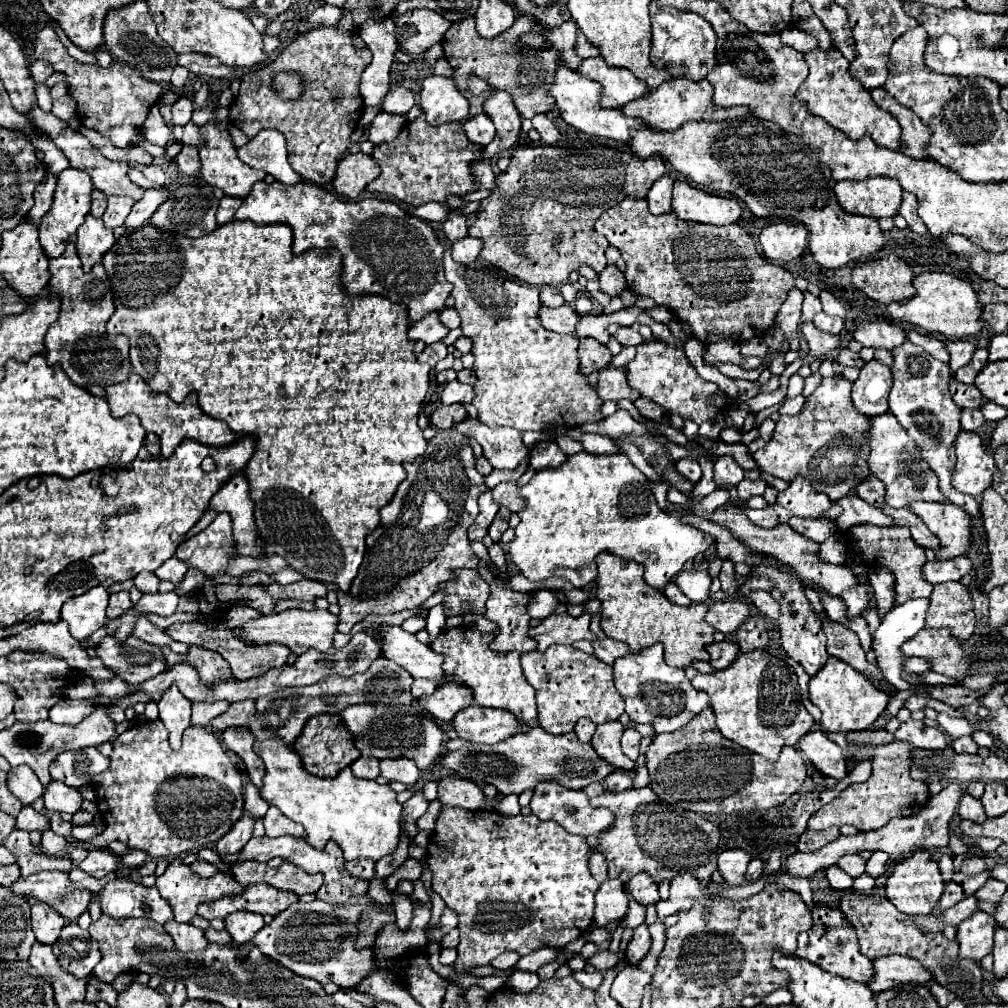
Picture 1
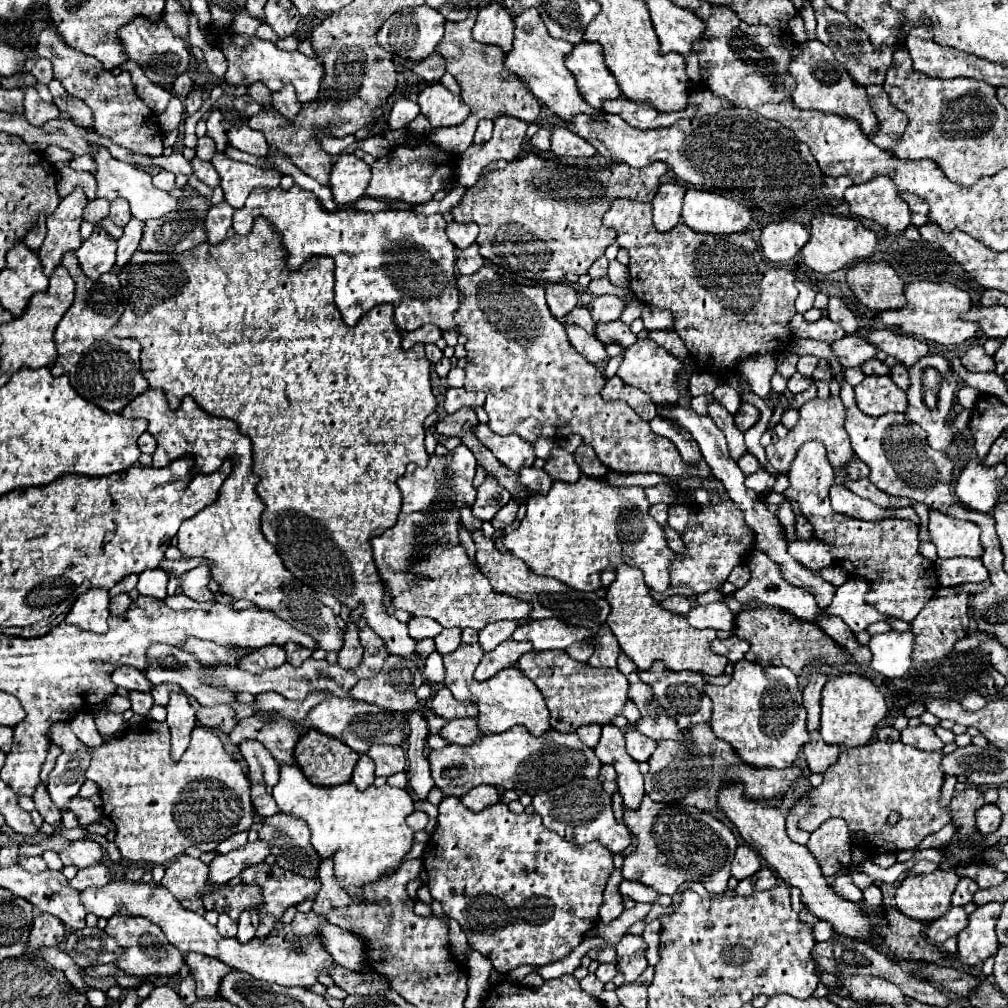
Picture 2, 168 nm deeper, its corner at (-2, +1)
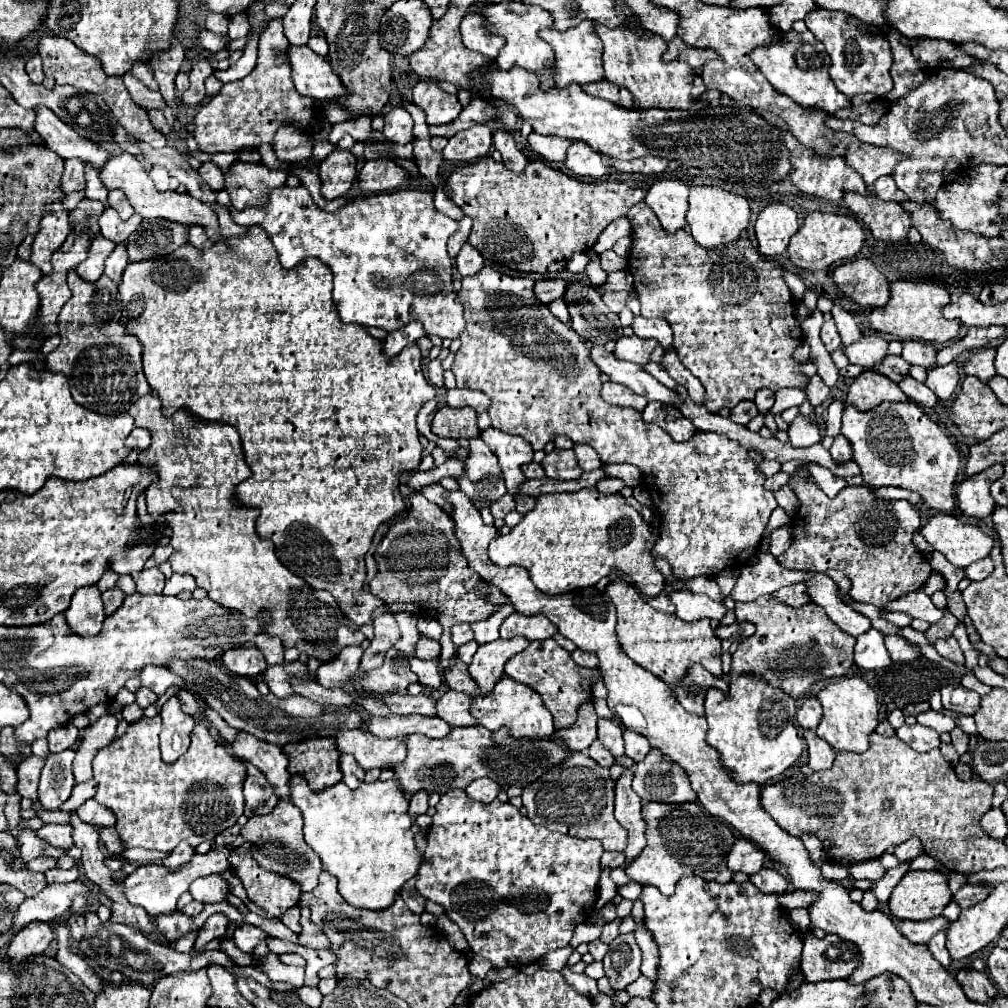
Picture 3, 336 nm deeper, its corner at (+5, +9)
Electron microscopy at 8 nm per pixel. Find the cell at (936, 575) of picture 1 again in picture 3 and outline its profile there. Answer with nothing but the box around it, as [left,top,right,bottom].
[964,557,994,581]

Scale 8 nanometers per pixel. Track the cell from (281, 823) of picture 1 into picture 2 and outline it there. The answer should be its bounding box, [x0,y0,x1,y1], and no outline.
[259,813,321,879]

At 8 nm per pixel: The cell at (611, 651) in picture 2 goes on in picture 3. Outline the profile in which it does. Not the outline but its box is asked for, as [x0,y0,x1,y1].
[572,649,598,667]

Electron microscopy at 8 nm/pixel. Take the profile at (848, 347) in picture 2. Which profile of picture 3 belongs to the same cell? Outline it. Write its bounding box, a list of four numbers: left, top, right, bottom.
[842,335,888,369]

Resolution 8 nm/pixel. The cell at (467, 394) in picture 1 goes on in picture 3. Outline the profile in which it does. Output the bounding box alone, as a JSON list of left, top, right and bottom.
[446,389,490,413]

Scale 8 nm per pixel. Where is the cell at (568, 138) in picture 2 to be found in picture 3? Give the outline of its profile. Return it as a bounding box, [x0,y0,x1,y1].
[564,141,606,177]

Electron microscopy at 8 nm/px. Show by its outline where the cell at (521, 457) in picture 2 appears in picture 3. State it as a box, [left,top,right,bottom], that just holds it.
[480,427,532,495]

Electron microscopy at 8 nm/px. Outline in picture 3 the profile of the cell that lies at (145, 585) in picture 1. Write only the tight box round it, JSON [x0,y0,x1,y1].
[132,567,166,593]

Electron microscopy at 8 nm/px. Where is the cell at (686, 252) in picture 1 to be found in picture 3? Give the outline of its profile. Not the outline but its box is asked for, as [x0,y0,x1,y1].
[626,201,808,413]

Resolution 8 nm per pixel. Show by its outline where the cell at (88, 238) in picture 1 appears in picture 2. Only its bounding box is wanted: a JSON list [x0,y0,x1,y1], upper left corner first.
[75,227,117,281]

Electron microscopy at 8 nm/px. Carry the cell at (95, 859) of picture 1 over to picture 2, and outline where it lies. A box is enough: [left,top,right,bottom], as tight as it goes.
[59,839,101,869]

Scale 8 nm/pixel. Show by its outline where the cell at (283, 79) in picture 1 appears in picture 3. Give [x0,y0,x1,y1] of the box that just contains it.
[284,45,346,101]

